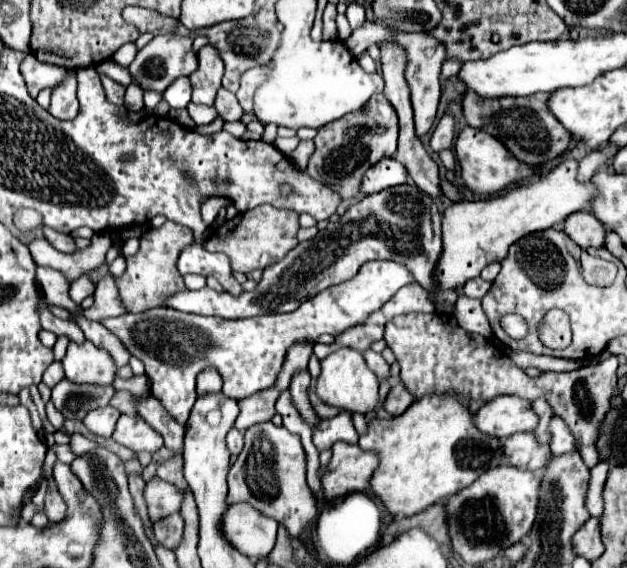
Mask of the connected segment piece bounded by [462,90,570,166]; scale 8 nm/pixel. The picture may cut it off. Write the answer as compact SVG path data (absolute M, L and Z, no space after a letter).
M466 90L462 108L466 122L474 128L482 128L494 138L498 138L518 160L528 164L546 164L554 158L558 158L570 144L570 132L552 116L552 112L546 106L550 94L534 94L526 98L498 98L498 100L486 100L478 94Z

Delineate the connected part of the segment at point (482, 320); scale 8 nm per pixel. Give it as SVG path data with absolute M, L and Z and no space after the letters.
M458 296L458 310L454 308L454 316L458 320L458 324L468 330L468 332L476 332L482 334L484 338L492 338L492 328L486 320L486 314L482 310L480 300L468 298L468 296Z

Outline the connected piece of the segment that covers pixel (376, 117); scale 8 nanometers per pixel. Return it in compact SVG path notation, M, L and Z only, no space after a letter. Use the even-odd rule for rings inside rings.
M374 94L370 102L366 104L364 112L348 114L340 120L334 120L326 126L322 126L314 138L316 152L310 156L306 172L314 178L322 178L324 184L338 190L342 198L356 198L360 180L364 172L374 166L382 158L390 158L396 154L396 142L398 142L398 116L392 108L392 104L386 100L384 94ZM376 122L382 122L388 126L388 132L384 136L374 136Z

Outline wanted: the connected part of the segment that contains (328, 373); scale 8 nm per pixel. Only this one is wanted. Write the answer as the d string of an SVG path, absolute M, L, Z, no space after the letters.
M342 348L322 360L322 374L316 382L316 396L324 404L330 404L348 412L368 414L378 406L378 378L366 366L362 352L352 348Z

